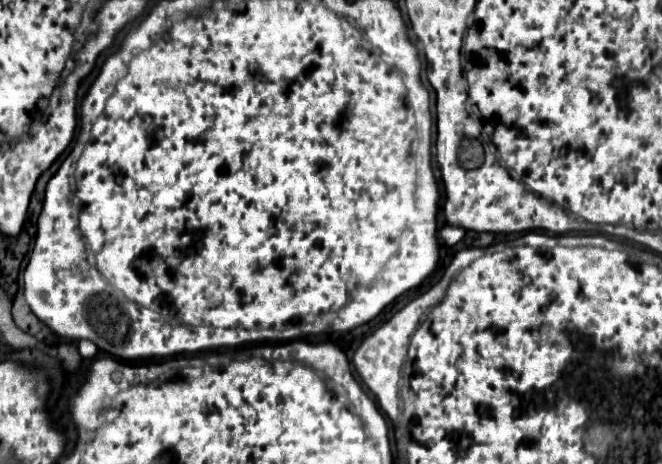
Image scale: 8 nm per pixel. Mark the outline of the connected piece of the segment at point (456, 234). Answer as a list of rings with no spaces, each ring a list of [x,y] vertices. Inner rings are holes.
[[[446,225],[446,227],[442,227],[442,231],[440,231],[440,239],[444,239],[444,243],[446,243],[448,247],[456,245],[462,237],[464,237],[464,229],[460,229],[460,227]]]

